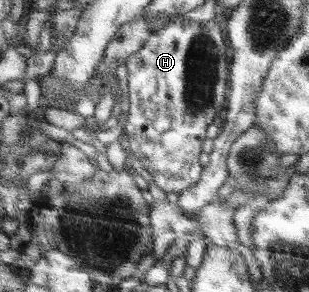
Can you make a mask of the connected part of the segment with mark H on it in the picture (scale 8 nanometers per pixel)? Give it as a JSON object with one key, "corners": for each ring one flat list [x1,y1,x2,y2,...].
{"corners":[[171,19,163,28,153,31,147,43,129,56,125,64,130,113,123,127,130,150,163,191,180,194,199,181,204,169,199,163,201,144,206,139,208,127,226,106,229,61,221,27,213,20]]}

